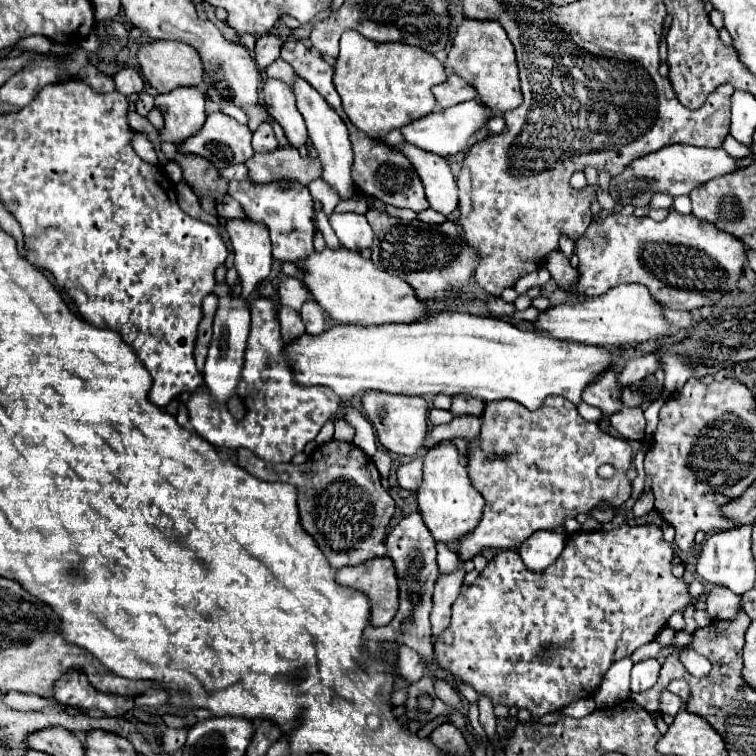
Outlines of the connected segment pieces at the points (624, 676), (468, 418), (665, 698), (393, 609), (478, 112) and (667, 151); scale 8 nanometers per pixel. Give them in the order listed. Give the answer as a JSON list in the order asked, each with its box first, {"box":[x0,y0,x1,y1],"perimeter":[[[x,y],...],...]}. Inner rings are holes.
[{"box":[595,657,633,709],"perimeter":[[[629,657],[619,659],[609,667],[605,673],[599,689],[595,691],[595,703],[597,707],[605,709],[611,707],[613,703],[619,703],[621,699],[629,697],[629,673],[631,673],[633,661]]]},{"box":[425,415,481,447],"perimeter":[[[457,415],[451,423],[433,427],[431,433],[429,433],[429,439],[425,441],[427,443],[425,447],[433,447],[435,443],[447,441],[447,439],[453,439],[453,437],[473,439],[473,437],[477,437],[479,427],[481,427],[479,417],[475,417],[475,415]]]},{"box":[659,691,683,715],"perimeter":[[[663,691],[661,693],[661,699],[659,699],[659,711],[661,713],[669,713],[669,715],[677,715],[677,711],[683,707],[683,701],[677,697],[677,695],[673,695],[671,691]]]},{"box":[335,557,397,625],"perimeter":[[[389,557],[369,559],[357,567],[341,567],[335,575],[337,583],[361,591],[371,603],[371,625],[387,625],[397,613],[397,577]]]},{"box":[401,99,493,157],"perimeter":[[[471,99],[471,101],[463,101],[459,105],[453,105],[449,109],[441,109],[441,111],[437,109],[429,115],[405,125],[401,131],[403,131],[407,143],[413,143],[413,145],[417,145],[425,151],[447,157],[447,155],[455,155],[455,153],[461,153],[461,151],[469,149],[475,143],[477,135],[485,129],[485,125],[491,117],[493,117],[493,113],[491,113],[489,107],[485,107],[477,99]]]},{"box":[609,145,739,207],"perimeter":[[[667,145],[655,153],[649,153],[641,159],[635,159],[641,163],[631,163],[617,179],[611,179],[609,193],[619,205],[633,205],[633,207],[647,207],[651,197],[661,191],[671,197],[677,195],[689,195],[691,189],[697,185],[715,179],[719,175],[733,173],[739,169],[739,159],[727,155],[723,149],[701,149],[701,147],[691,147],[691,145]]]}]

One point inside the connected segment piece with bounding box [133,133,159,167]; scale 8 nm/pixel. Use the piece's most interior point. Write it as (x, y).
(141, 144)

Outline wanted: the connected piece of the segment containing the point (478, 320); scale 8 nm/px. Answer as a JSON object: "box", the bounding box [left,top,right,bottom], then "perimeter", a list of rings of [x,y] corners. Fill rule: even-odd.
{"box":[283,313,613,457],"perimeter":[[[437,313],[409,325],[333,325],[331,329],[323,331],[321,335],[303,333],[301,337],[289,341],[283,347],[283,355],[291,367],[293,381],[301,387],[325,385],[335,391],[335,395],[343,401],[345,407],[345,421],[355,429],[353,443],[365,451],[365,455],[373,457],[377,443],[375,443],[375,429],[369,419],[355,407],[357,395],[361,397],[367,391],[383,391],[383,393],[397,393],[397,395],[421,395],[433,397],[437,393],[445,395],[471,395],[483,401],[497,401],[497,399],[513,399],[525,405],[527,409],[537,409],[545,401],[547,395],[561,395],[571,403],[579,405],[583,387],[589,385],[601,371],[613,365],[613,353],[603,347],[591,345],[577,345],[571,341],[559,341],[553,337],[539,335],[535,331],[519,329],[503,319],[491,317],[475,317],[469,313]]]}

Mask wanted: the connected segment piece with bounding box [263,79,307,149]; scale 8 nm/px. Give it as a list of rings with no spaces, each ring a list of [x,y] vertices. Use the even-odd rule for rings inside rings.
[[[267,79],[263,87],[263,95],[265,95],[263,101],[265,101],[269,115],[279,121],[279,125],[283,127],[287,135],[289,145],[297,149],[307,145],[307,127],[305,127],[301,113],[297,111],[293,91],[277,79]]]

